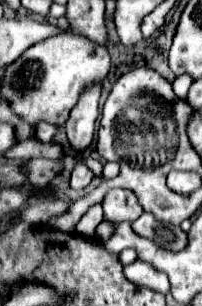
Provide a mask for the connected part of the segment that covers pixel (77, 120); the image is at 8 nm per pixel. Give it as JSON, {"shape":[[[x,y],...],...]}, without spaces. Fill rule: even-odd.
{"shape":[[[90,83],[90,87],[82,89],[78,103],[70,111],[70,119],[66,121],[66,133],[74,149],[84,149],[94,137],[94,123],[100,115],[100,91],[100,83]]]}

